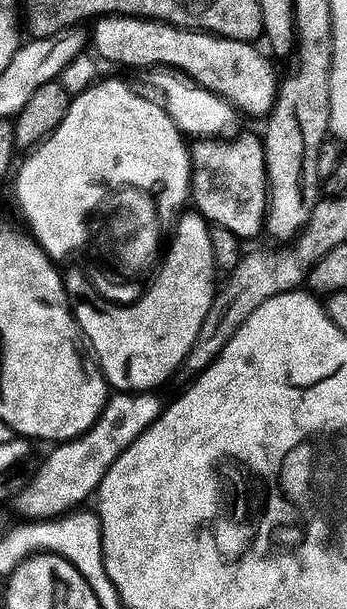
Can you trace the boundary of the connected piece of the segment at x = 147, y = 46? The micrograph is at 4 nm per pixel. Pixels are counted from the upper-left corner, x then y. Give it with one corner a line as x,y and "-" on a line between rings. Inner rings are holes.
133,16
100,17
91,30
91,42
105,60
127,66
177,71
202,88
216,93
235,105
244,115
268,117
278,100
280,79
272,64
255,48
254,43
227,40
210,33
181,29
163,21

